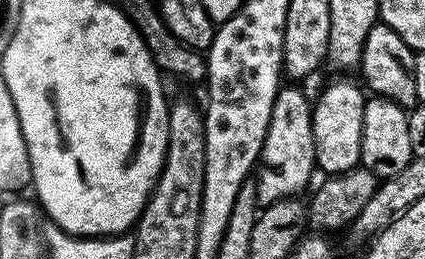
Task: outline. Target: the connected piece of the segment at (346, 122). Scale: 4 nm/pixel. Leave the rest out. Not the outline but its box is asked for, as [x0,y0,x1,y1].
[311,82,365,175]

